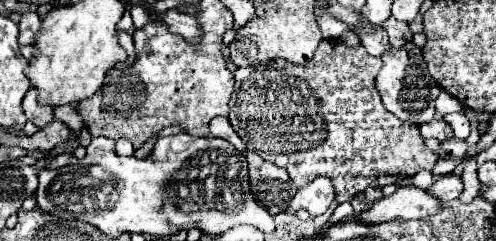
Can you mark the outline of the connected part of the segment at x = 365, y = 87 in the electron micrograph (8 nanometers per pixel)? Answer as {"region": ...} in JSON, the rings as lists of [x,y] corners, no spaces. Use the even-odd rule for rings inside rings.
{"region":[[[322,40],[312,56],[312,62],[304,66],[272,60],[266,64],[240,68],[234,74],[236,90],[230,98],[228,120],[246,148],[260,154],[264,160],[286,168],[296,188],[308,186],[318,176],[326,176],[336,188],[336,200],[346,202],[366,186],[382,188],[386,184],[398,184],[400,180],[414,176],[418,168],[432,170],[438,162],[438,154],[424,146],[424,138],[420,136],[416,124],[396,118],[382,106],[380,94],[374,86],[380,66],[380,58],[370,56],[364,46],[350,48],[340,40]],[[282,84],[292,98],[282,96]]]}

